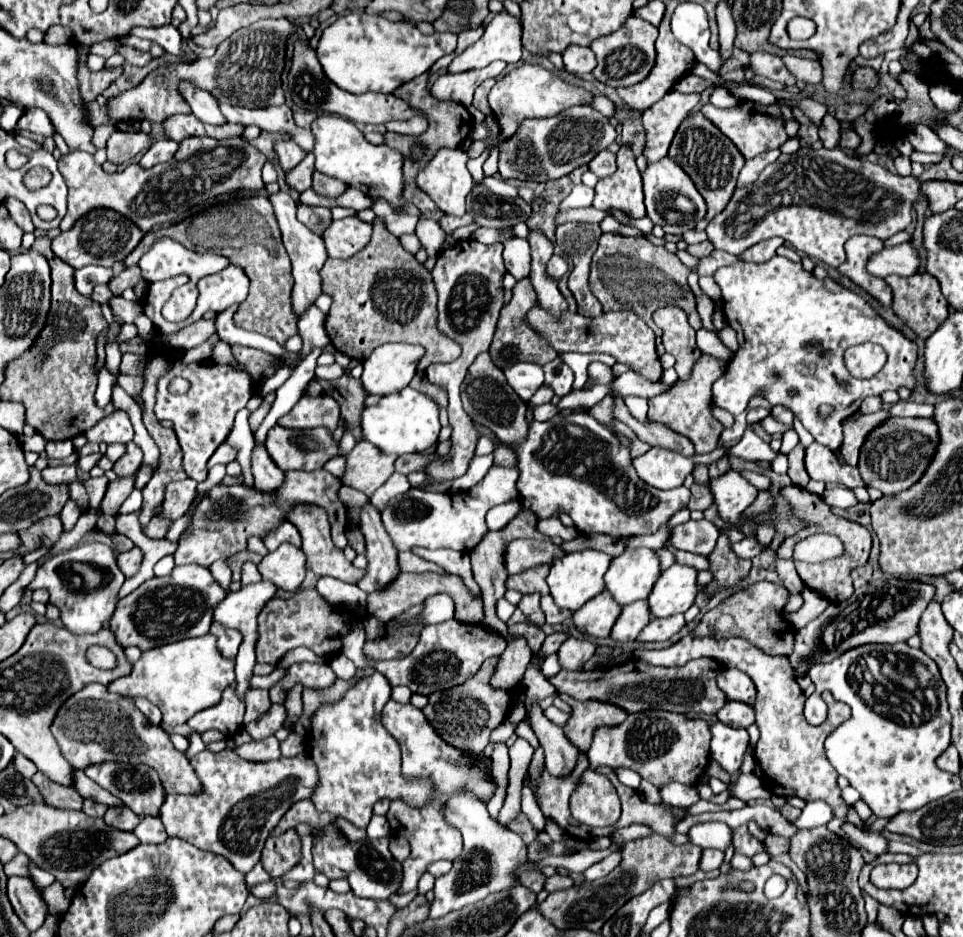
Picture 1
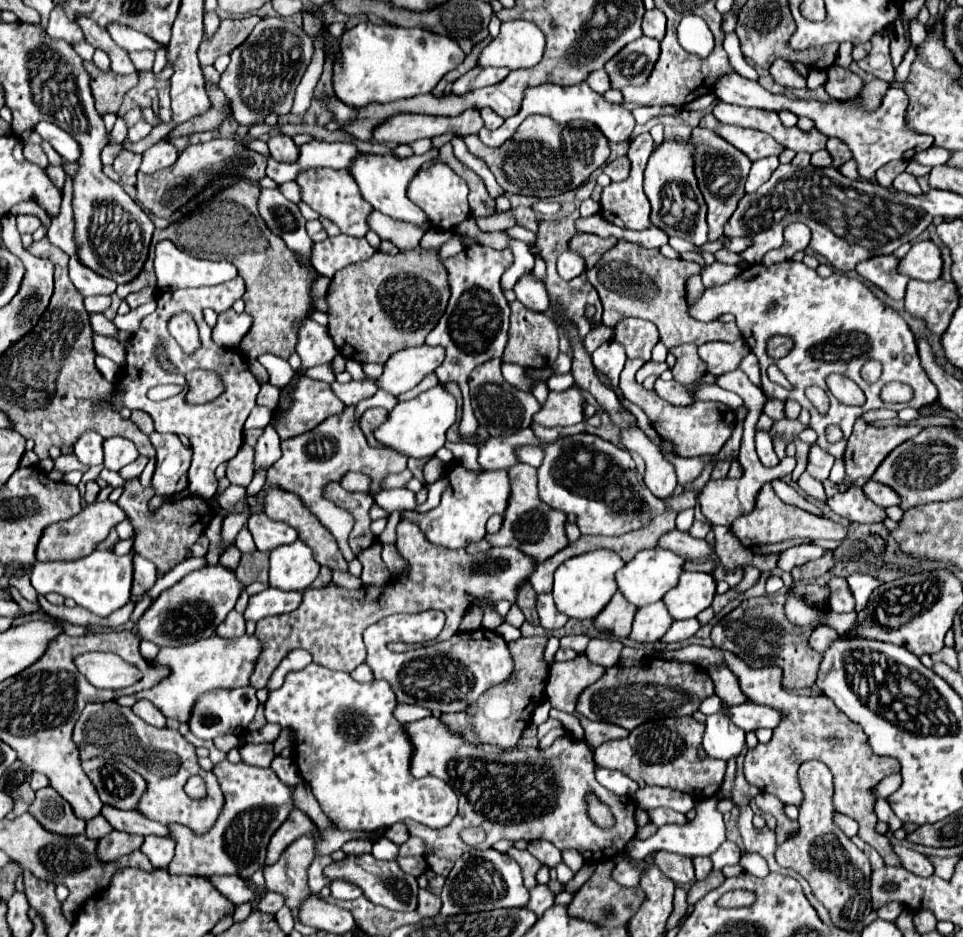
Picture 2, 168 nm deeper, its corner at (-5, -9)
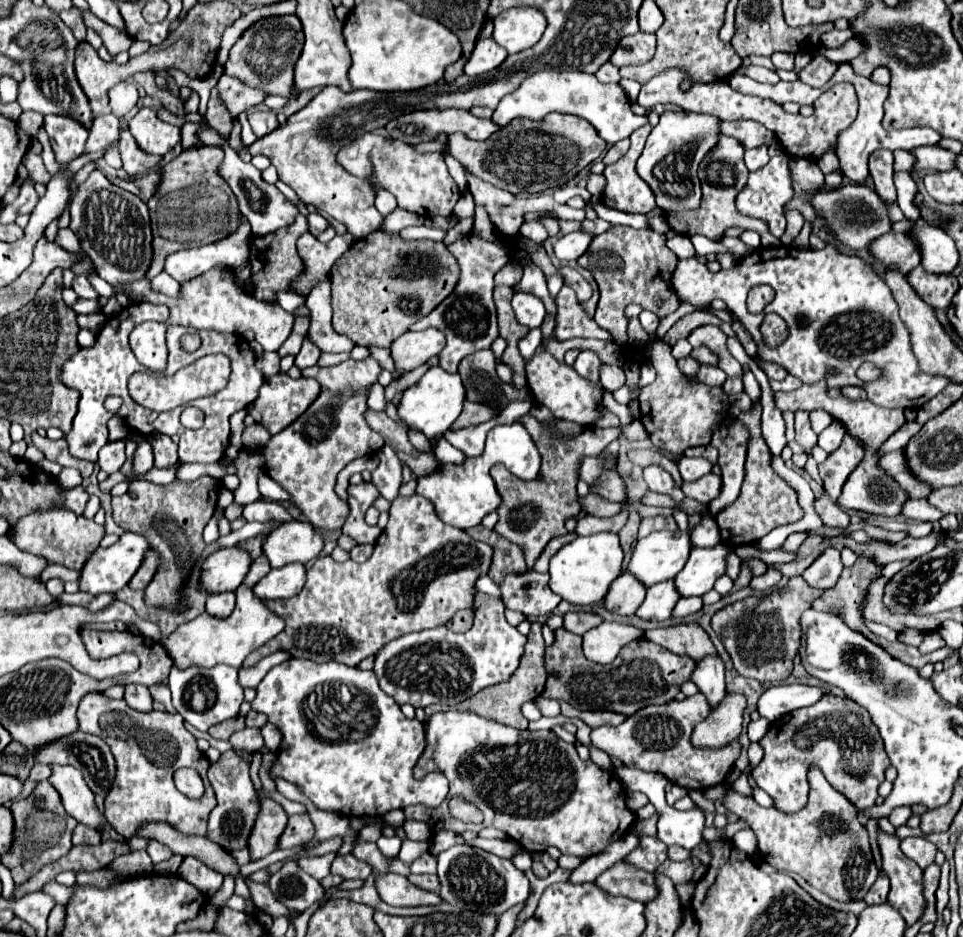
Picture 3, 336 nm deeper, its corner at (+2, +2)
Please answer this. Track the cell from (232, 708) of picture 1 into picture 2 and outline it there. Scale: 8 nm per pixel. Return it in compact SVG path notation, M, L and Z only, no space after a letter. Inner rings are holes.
M251 685L247 687L237 687L237 689L227 689L227 691L213 691L201 697L201 701L195 705L191 719L189 719L189 729L195 737L199 739L215 739L219 735L237 735L237 737L245 737L247 727L251 723L251 719L255 717L257 711L257 697L255 697L255 689Z

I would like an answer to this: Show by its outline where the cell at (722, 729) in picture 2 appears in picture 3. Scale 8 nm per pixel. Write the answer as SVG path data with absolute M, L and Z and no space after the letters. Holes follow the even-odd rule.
M718 654L706 656L702 662L696 664L694 676L690 676L690 680L698 686L698 690L708 698L710 706L714 708L726 694L722 658Z

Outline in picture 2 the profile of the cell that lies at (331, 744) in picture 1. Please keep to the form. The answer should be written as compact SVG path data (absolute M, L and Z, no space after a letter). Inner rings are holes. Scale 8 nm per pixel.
M311 663L309 667L289 673L285 683L269 693L265 703L265 717L269 723L279 723L295 733L295 763L319 801L323 813L341 831L373 831L377 827L391 827L403 819L413 819L421 825L439 829L445 827L457 815L457 793L441 779L415 779L409 773L411 743L401 723L393 717L397 699L393 689L385 681L357 683L349 673L333 671ZM347 717L359 717L365 721L357 735L349 735L343 725Z

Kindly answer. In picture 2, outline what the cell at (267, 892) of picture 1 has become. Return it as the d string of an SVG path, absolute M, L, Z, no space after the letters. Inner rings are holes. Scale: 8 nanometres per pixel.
M215 875L215 877L211 877L211 881L213 881L213 885L215 885L231 903L235 903L235 905L249 903L249 901L253 901L253 899L257 897L257 893L255 893L255 889L251 887L251 883L247 883L247 881L241 879L241 877L233 877L233 875L223 875L223 877L219 877L219 875Z

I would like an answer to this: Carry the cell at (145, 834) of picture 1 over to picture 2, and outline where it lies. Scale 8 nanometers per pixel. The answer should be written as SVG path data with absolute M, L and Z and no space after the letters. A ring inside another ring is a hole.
M149 835L149 837L145 837L141 851L149 857L153 867L167 867L173 859L175 843L173 843L173 839L161 839L157 835L155 837Z

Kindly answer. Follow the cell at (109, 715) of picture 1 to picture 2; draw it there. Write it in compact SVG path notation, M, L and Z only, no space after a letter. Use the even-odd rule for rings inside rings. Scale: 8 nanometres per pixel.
M115 701L87 703L75 723L73 743L79 749L81 761L85 761L87 757L111 757L145 775L147 793L141 797L137 811L143 813L147 819L159 821L163 825L183 823L197 833L205 833L207 829L211 829L223 807L223 793L217 783L217 777L197 765L195 747L185 741L185 737L175 729L157 729L145 723L133 713L131 707L121 707ZM191 775L203 777L207 787L205 797L193 799L185 793L185 783Z

